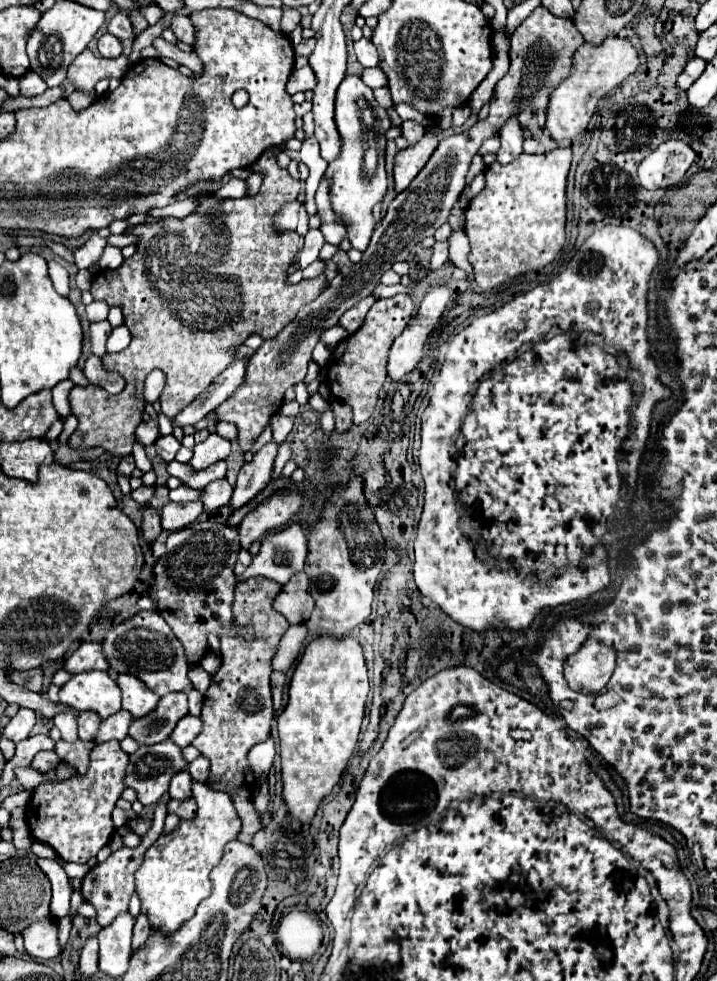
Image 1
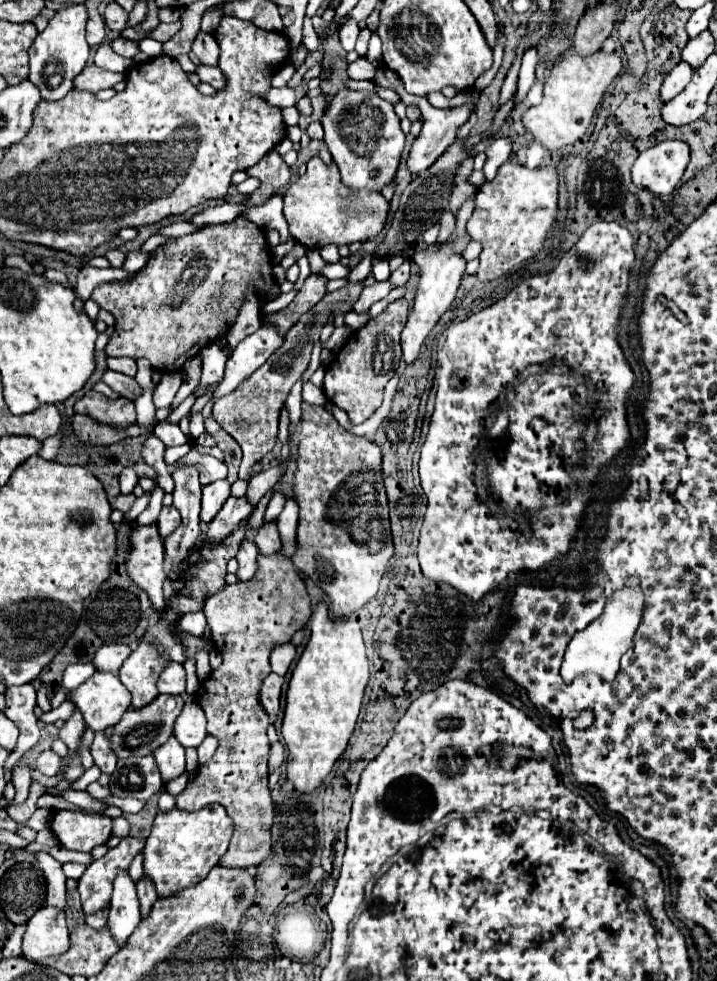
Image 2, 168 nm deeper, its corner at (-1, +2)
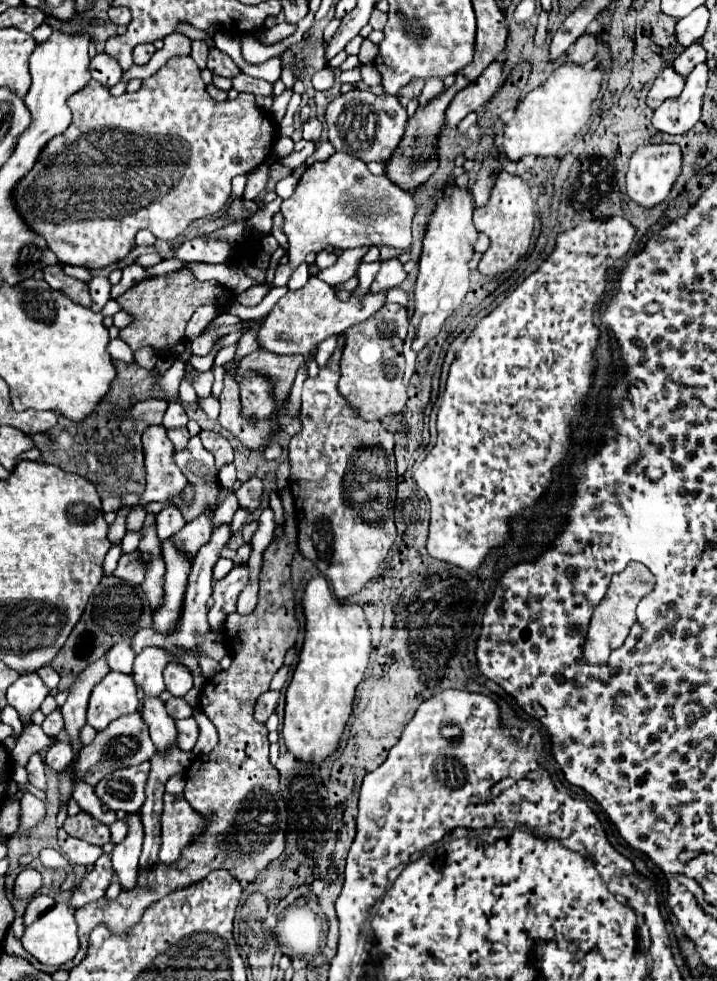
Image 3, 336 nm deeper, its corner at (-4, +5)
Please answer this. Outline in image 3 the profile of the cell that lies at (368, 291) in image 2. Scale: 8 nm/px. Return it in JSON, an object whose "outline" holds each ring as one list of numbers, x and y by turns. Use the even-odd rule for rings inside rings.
{"outline":[[389,259,381,263,381,269,371,285,371,293,379,293,379,291,387,291,391,287,399,287,405,281,407,273,403,271,403,263,397,259]]}

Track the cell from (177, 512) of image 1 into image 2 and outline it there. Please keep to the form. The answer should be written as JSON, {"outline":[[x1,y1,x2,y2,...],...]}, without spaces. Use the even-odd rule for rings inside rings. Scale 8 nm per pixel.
{"outline":[[172,506,170,508,162,508,160,518,156,522,160,538,166,538,168,534,172,534,172,530,178,526,178,522,180,522,180,514,178,514,176,508,172,508]]}

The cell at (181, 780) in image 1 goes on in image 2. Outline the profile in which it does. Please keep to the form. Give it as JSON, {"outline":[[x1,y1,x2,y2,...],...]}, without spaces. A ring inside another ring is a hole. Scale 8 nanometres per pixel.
{"outline":[[170,736,162,746,158,746,154,750,154,760,158,762,158,770,160,770,164,782,180,776,186,770,184,748,174,736]]}

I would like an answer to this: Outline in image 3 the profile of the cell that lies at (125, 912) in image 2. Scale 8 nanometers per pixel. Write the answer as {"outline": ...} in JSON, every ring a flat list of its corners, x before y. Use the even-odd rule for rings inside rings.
{"outline":[[133,817,127,827,127,839,119,843,111,857,113,857,113,869,119,877,121,889,131,891,137,885,137,871,139,871,139,855,141,855,141,845,143,845,143,827,139,823,139,817]]}

